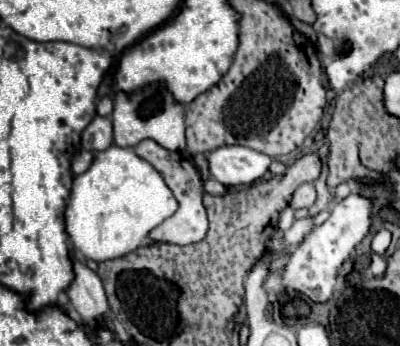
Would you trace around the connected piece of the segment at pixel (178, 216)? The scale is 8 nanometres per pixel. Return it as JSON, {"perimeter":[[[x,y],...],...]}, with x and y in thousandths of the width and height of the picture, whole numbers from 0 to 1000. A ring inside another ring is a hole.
{"perimeter":[[[375,402],[350,413],[340,425],[340,442],[365,460],[415,523],[415,535],[430,546],[440,581],[445,581],[445,610],[415,633],[400,656],[390,656],[390,668],[380,668],[375,691],[380,697],[410,697],[410,702],[435,702],[435,708],[480,708],[495,702],[515,685],[520,673],[520,627],[515,627],[515,604],[505,592],[505,564],[510,564],[510,523],[500,512],[500,500],[490,494],[475,448],[450,442],[450,436],[420,436],[410,425],[400,425],[395,413],[380,413]]]}

